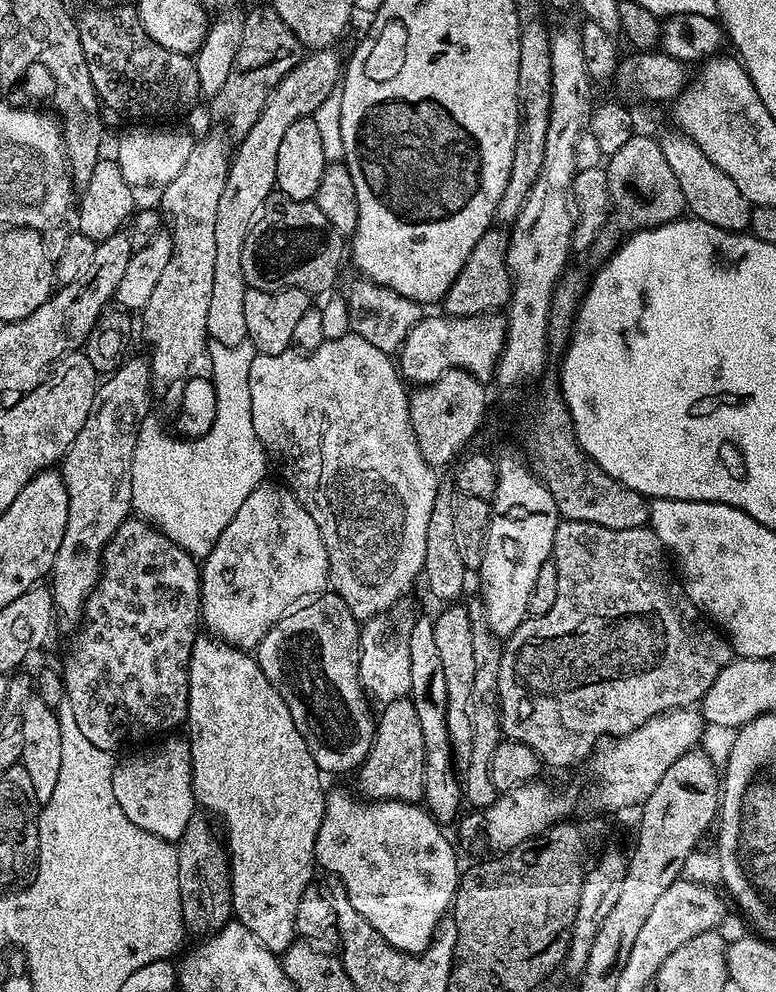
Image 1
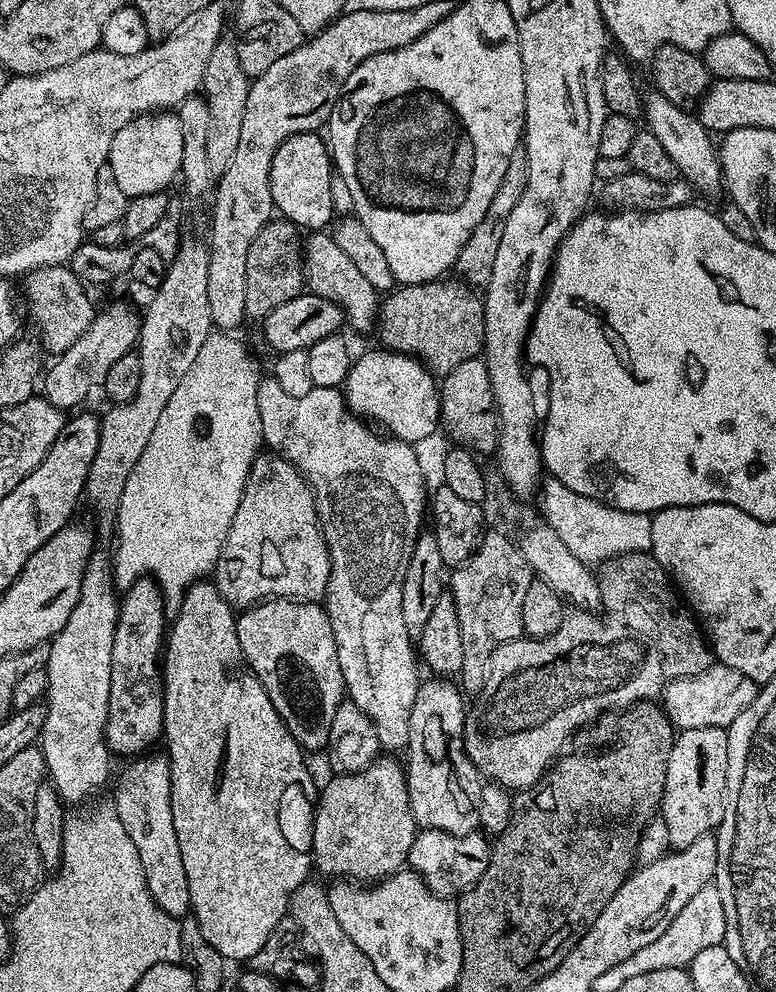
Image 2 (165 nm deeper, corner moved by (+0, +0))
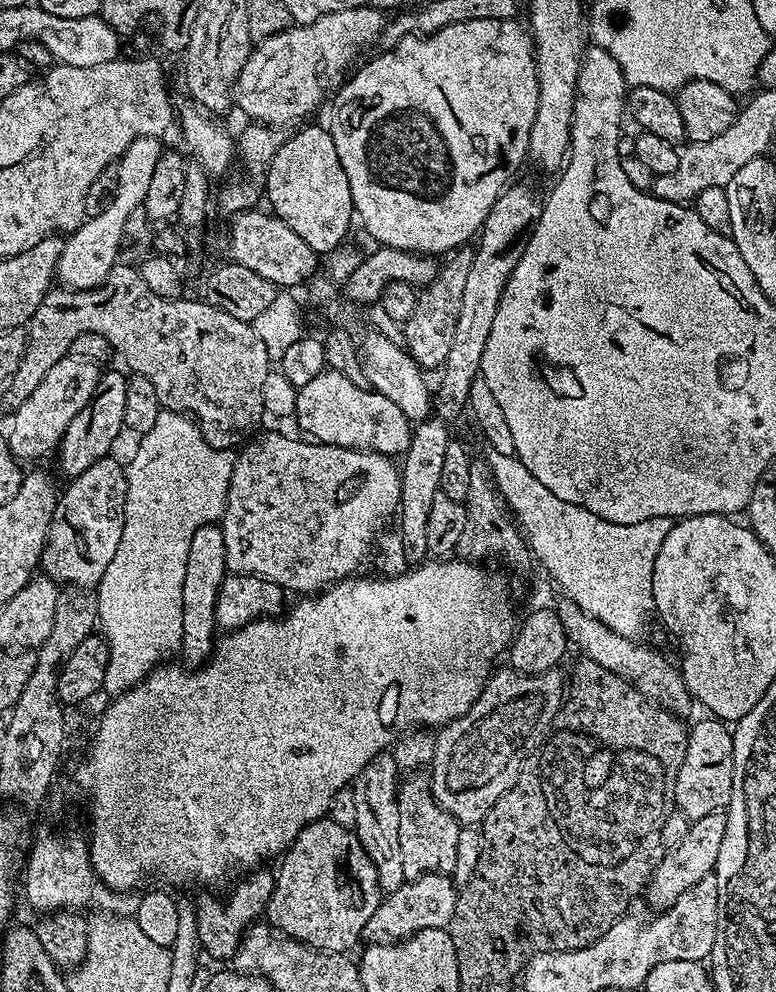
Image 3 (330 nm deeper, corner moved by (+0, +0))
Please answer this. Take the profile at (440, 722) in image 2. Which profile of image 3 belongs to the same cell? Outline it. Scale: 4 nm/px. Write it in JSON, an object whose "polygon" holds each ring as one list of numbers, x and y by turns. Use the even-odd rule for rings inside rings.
{"polygon":[[431,795,412,796,402,804,398,839,402,845,402,870,405,877,416,880,431,872,451,873,454,854,458,854,458,834,462,825,448,812,443,812]]}

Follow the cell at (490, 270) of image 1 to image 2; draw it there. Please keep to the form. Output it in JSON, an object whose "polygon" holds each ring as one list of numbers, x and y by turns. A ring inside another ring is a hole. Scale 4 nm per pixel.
{"polygon":[[441,278,439,280,431,280,425,284,406,284,397,287,395,290,387,293,383,297,380,314,378,317,378,333,380,332,379,343,385,349,394,352,406,352,409,356,415,356,425,368,429,369,433,376,443,378,450,374,450,370,454,370,454,366,462,366,462,362,467,360,475,360,484,351,484,302,481,293,475,287,469,286,456,278]]}

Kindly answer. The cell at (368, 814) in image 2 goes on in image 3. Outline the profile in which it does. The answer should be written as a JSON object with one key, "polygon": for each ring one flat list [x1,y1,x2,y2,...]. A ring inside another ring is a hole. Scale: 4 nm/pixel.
{"polygon":[[321,818,308,824,298,838,283,853,280,869,275,869,272,897,266,909,266,920,275,931,283,932,293,940,301,940,312,948,329,954,348,954,356,943,361,943,364,927,378,910,382,889,375,868,356,868,358,841,355,831,343,828,331,818]]}

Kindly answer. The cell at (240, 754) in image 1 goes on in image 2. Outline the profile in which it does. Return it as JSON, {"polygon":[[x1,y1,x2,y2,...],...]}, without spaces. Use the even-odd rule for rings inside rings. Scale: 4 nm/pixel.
{"polygon":[[207,579,196,581,188,587,180,611,175,613,173,622,166,632,166,647,162,652,162,675,164,677,164,730,163,743,168,743,166,755,170,766,170,814,174,814,174,834,178,834,178,850,182,850,182,867,186,870,186,886,190,890,191,919,198,930,202,930,202,938,222,954,225,961,249,960,260,953,262,946,274,934,274,930,289,915,292,895,304,880,309,879,314,868,312,855,312,813,318,799,318,784,312,781,308,773,308,764,304,761,305,753,300,743,290,734,284,719,274,710,274,702,270,702,270,694,262,686,262,682,254,674,254,670,246,662,242,654,242,646,238,646,238,630,236,629,237,613,231,604,222,598,215,583],[288,828,296,832,300,828,300,837,296,844,288,841]]}

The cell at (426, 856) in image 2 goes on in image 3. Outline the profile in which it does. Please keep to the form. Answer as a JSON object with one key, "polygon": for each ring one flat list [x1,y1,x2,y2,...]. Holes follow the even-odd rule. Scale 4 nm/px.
{"polygon":[[431,872,419,876,416,880,405,879,401,888,381,899,374,918,366,922,363,939,368,942,380,942,387,938,392,942,399,942,427,928,447,929,454,914,457,895,458,889,448,874]]}

